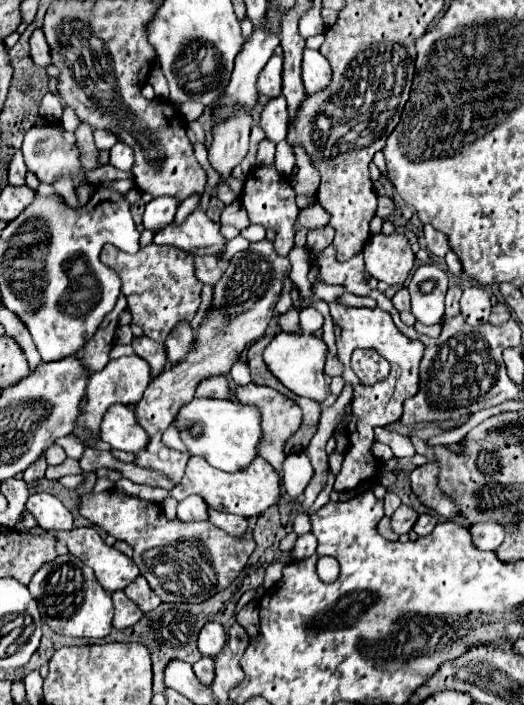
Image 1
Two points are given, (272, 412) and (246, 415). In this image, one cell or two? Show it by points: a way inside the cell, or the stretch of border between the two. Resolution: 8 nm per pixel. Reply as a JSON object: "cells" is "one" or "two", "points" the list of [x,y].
{"cells":"two","points":[[232,397],[239,402],[243,402],[243,404],[255,405],[261,411],[263,439],[262,444],[259,444],[258,447],[258,457]]}

